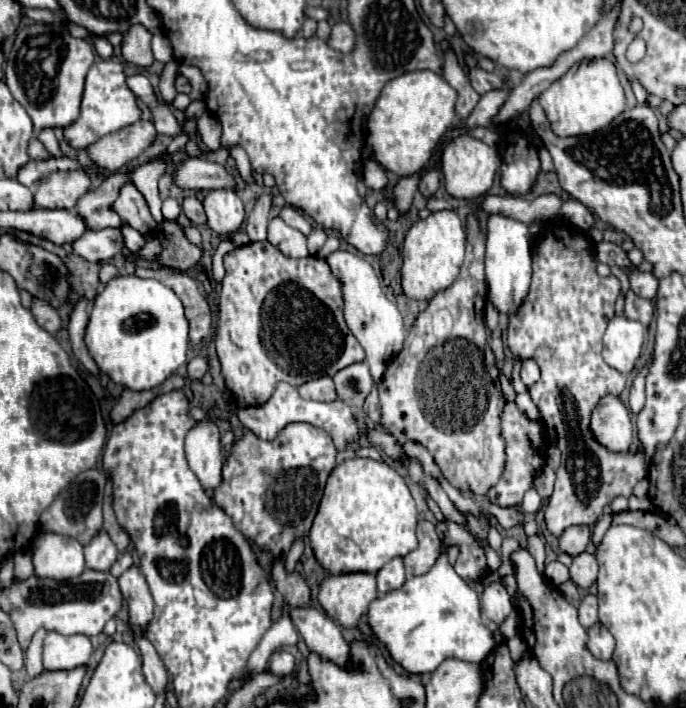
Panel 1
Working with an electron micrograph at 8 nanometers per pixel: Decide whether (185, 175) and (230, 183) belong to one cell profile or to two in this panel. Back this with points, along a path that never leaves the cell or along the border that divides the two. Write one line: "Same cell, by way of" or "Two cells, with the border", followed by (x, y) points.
Same cell, by way of (186, 176)

